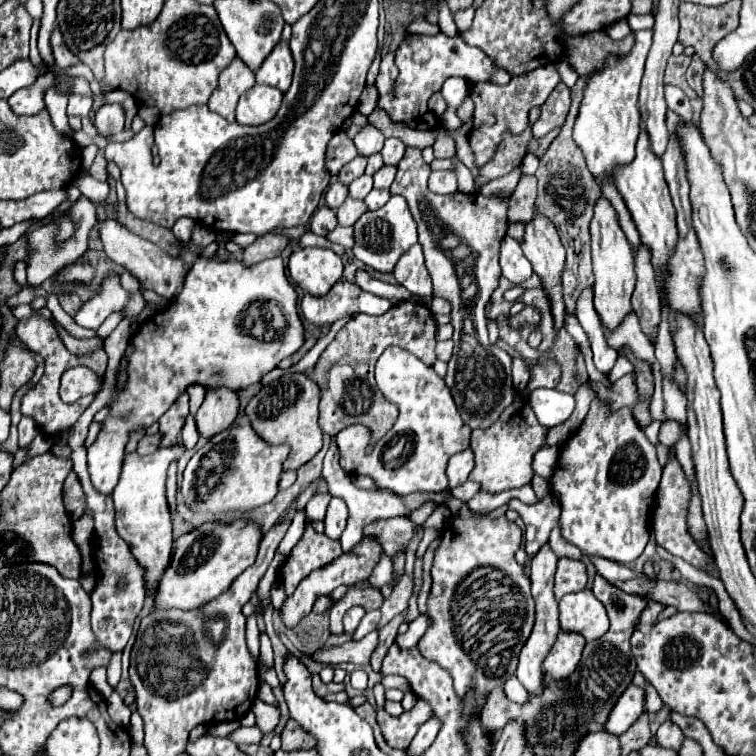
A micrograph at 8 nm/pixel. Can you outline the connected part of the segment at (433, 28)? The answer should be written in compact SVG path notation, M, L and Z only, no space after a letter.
M424 17L414 19L414 21L406 27L406 37L408 37L408 35L436 35L436 33L440 33L440 27L438 27L438 25L430 25Z

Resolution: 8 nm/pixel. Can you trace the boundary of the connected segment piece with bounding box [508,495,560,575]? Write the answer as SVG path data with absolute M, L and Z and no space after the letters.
M548 495L540 503L534 503L534 505L526 505L518 499L512 499L508 505L510 509L518 511L518 515L524 519L524 525L526 525L526 547L524 549L528 553L528 561L524 563L524 573L528 575L530 559L548 541L552 527L560 519L560 503L556 503L556 499Z

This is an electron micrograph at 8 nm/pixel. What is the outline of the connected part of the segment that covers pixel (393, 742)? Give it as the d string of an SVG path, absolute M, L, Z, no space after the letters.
M418 699L412 711L392 717L384 709L376 709L376 721L386 743L394 749L406 749L408 743L414 739L420 725L432 717L432 708L425 701Z

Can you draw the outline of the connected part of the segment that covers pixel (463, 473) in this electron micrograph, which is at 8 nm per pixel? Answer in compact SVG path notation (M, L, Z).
M464 449L456 455L450 457L448 461L448 479L450 479L450 489L454 489L456 485L462 485L468 479L468 473L474 467L474 453L472 449Z

